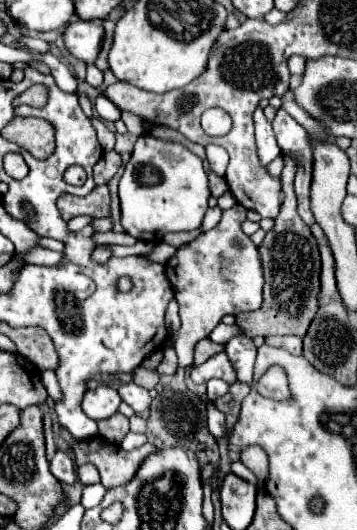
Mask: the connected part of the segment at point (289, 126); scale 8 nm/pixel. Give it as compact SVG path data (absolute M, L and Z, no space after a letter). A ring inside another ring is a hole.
M280 108L274 122L274 132L282 154L290 154L296 158L298 172L296 172L296 196L298 196L298 212L300 218L312 226L314 216L310 212L310 180L312 180L312 144L308 132L284 110Z

